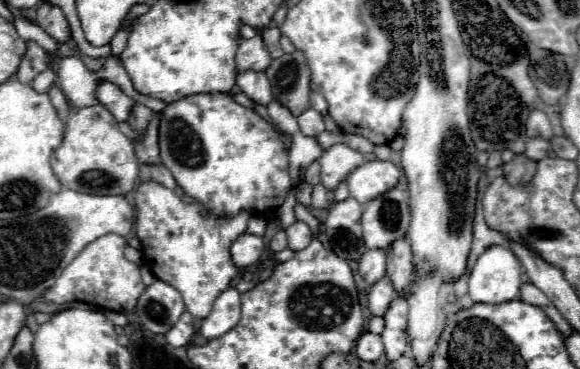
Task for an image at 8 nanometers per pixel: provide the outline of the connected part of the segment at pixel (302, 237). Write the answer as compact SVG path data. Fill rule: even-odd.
M295 222L285 232L287 232L287 238L289 238L289 248L295 250L295 252L301 250L301 248L307 248L307 244L313 238L313 232L305 222Z

